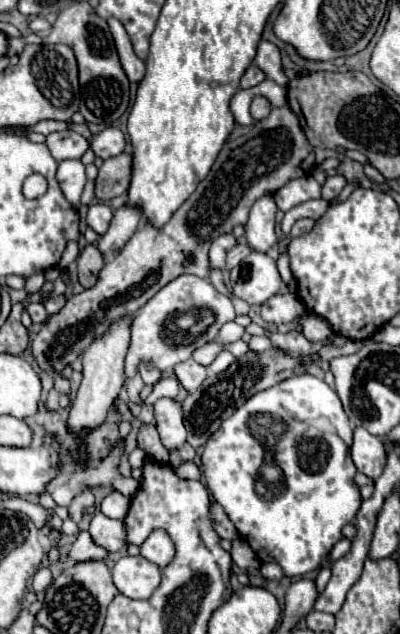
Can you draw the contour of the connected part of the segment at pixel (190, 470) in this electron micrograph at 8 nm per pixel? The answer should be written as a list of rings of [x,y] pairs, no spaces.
[[[184,462],[182,466],[173,467],[170,463],[168,464],[176,474],[180,474],[180,478],[190,478],[190,480],[200,480],[200,468],[194,464],[194,462]]]

